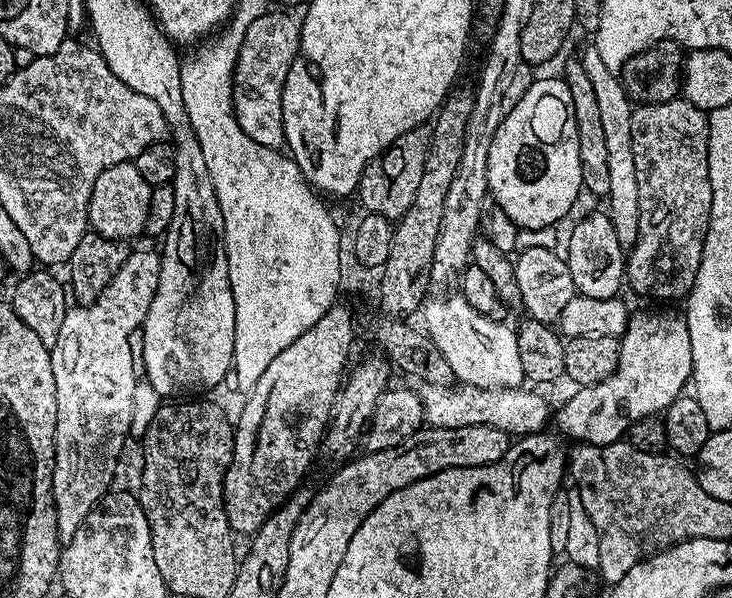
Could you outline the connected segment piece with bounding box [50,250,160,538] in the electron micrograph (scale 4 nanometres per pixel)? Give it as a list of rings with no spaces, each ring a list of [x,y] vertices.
[[[129,251],[126,262],[122,262],[122,270],[114,274],[110,286],[102,290],[102,294],[92,304],[69,307],[65,314],[65,321],[58,332],[58,340],[51,348],[53,360],[54,383],[57,387],[57,430],[56,430],[56,458],[53,462],[53,501],[56,503],[57,522],[59,524],[59,535],[67,538],[74,534],[74,530],[87,518],[92,509],[99,504],[101,498],[109,491],[108,483],[112,480],[112,471],[116,468],[116,459],[120,456],[120,451],[124,448],[124,439],[129,439],[132,431],[132,415],[134,414],[134,386],[138,382],[138,374],[134,370],[131,361],[131,336],[135,331],[141,330],[141,324],[150,310],[150,302],[154,302],[154,290],[158,290],[158,274],[160,273],[160,252],[136,252]]]

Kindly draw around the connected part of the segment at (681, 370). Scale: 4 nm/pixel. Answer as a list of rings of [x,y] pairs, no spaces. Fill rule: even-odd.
[[[633,311],[629,315],[623,336],[618,340],[614,374],[601,384],[589,384],[576,390],[576,393],[561,406],[560,413],[557,416],[555,413],[554,424],[557,424],[572,442],[614,444],[623,441],[628,428],[634,426],[634,422],[664,413],[689,387],[691,378],[692,351],[687,319],[676,312]]]

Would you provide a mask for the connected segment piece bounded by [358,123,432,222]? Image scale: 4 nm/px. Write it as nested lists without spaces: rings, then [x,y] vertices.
[[[427,123],[406,130],[386,149],[382,155],[369,162],[362,170],[358,185],[358,197],[365,213],[384,215],[390,221],[397,221],[406,214],[414,194],[418,194],[418,185],[422,182],[422,169],[426,167],[426,154],[430,150],[432,129]]]

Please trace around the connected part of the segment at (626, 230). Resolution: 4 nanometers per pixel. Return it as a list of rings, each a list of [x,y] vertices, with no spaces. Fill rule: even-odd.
[[[588,46],[579,62],[594,86],[594,98],[598,98],[598,115],[602,121],[602,131],[606,137],[606,167],[610,173],[610,194],[606,198],[606,214],[614,226],[614,238],[621,249],[631,250],[638,238],[638,170],[634,170],[634,138],[630,135],[633,101],[629,100],[624,82],[617,73],[606,67],[598,50]]]

